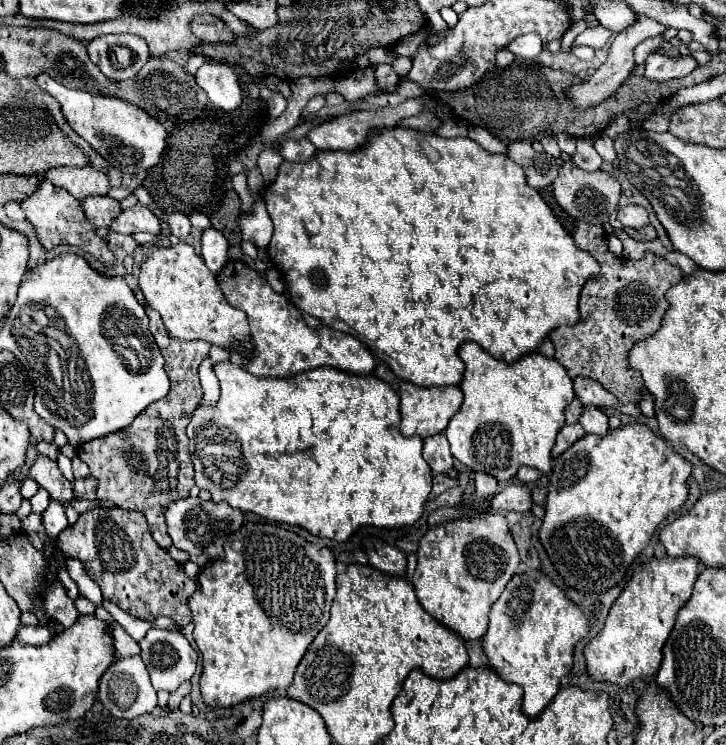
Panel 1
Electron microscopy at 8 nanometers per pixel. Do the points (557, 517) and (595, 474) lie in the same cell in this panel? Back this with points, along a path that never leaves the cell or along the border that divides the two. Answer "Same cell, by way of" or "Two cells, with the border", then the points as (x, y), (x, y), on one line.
Same cell, by way of (564, 516), (573, 497)

